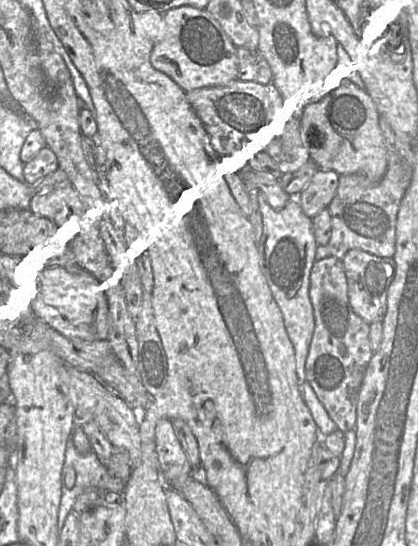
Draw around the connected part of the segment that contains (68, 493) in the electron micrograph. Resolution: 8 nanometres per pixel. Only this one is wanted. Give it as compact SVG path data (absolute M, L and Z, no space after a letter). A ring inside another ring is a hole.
M69 440L63 469L64 490L59 508L59 529L73 512L74 504L86 489L96 488L123 493L126 482L111 476L105 463L92 450L81 453Z

